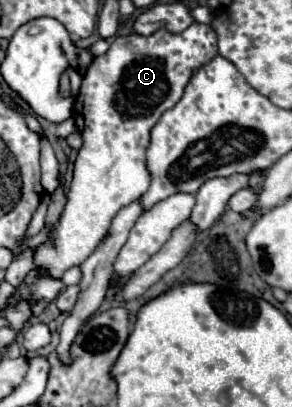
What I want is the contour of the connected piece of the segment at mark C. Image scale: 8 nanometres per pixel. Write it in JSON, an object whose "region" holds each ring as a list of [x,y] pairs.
{"region":[[[194,22],[182,34],[160,28],[150,36],[136,32],[118,36],[106,54],[92,60],[74,104],[74,122],[84,146],[74,162],[74,180],[54,230],[56,238],[36,250],[36,266],[60,278],[70,266],[84,262],[108,232],[108,222],[116,212],[148,190],[152,180],[146,166],[150,130],[166,110],[178,104],[194,70],[200,70],[216,54],[214,28]]]}

